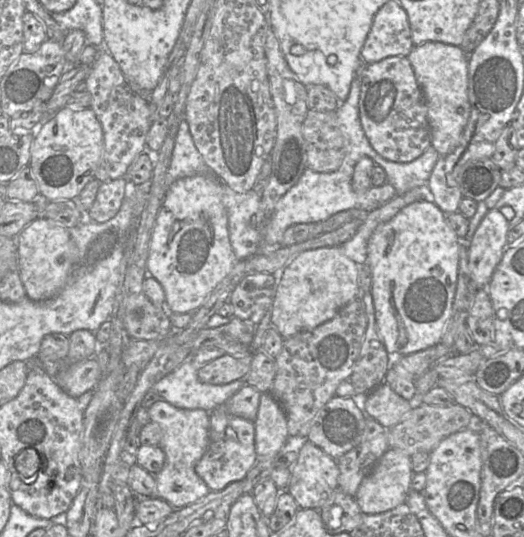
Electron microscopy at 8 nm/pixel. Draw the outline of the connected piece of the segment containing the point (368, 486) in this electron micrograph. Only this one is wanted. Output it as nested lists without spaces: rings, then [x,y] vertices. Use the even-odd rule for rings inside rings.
[[[389,448],[364,477],[354,496],[363,514],[379,514],[406,503],[413,475],[410,456]]]

